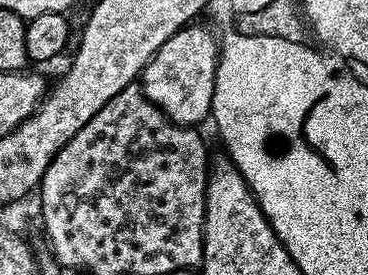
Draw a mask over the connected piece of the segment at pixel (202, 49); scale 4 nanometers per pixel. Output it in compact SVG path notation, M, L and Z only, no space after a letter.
M188 25L169 37L145 65L141 76L143 96L178 127L195 127L211 114L215 70L219 64L219 41L210 26Z

